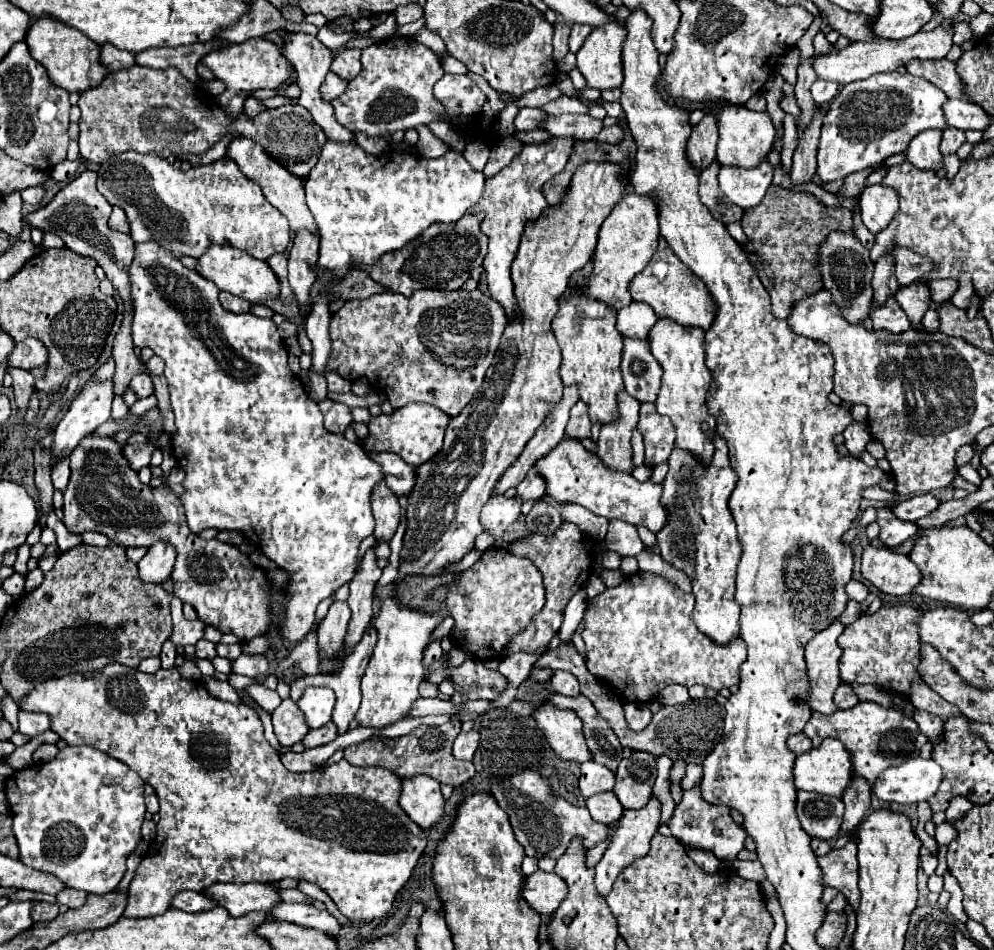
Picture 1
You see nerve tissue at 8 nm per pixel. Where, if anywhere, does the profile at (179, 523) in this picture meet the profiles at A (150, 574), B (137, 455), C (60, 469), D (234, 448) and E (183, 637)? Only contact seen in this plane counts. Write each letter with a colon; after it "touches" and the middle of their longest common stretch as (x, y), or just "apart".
A: touches (175, 553)
B: touches (127, 460)
C: touches (69, 475)
D: touches (185, 516)
E: touches (174, 593)

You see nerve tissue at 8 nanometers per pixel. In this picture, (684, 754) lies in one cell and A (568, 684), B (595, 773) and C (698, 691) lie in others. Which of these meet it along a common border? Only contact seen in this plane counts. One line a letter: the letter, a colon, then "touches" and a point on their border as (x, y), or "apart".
A: touches (573, 675)
B: apart
C: touches (702, 698)

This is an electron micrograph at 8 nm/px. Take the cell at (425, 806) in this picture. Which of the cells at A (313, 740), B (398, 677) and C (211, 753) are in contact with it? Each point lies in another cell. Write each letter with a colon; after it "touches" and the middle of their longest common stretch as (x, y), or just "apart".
A: apart
B: apart
C: touches (405, 811)

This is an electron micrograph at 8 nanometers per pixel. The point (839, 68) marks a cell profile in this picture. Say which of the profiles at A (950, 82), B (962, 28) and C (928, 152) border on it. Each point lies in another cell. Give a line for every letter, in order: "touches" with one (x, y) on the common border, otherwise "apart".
A: touches (924, 59)
B: touches (953, 34)
C: apart

